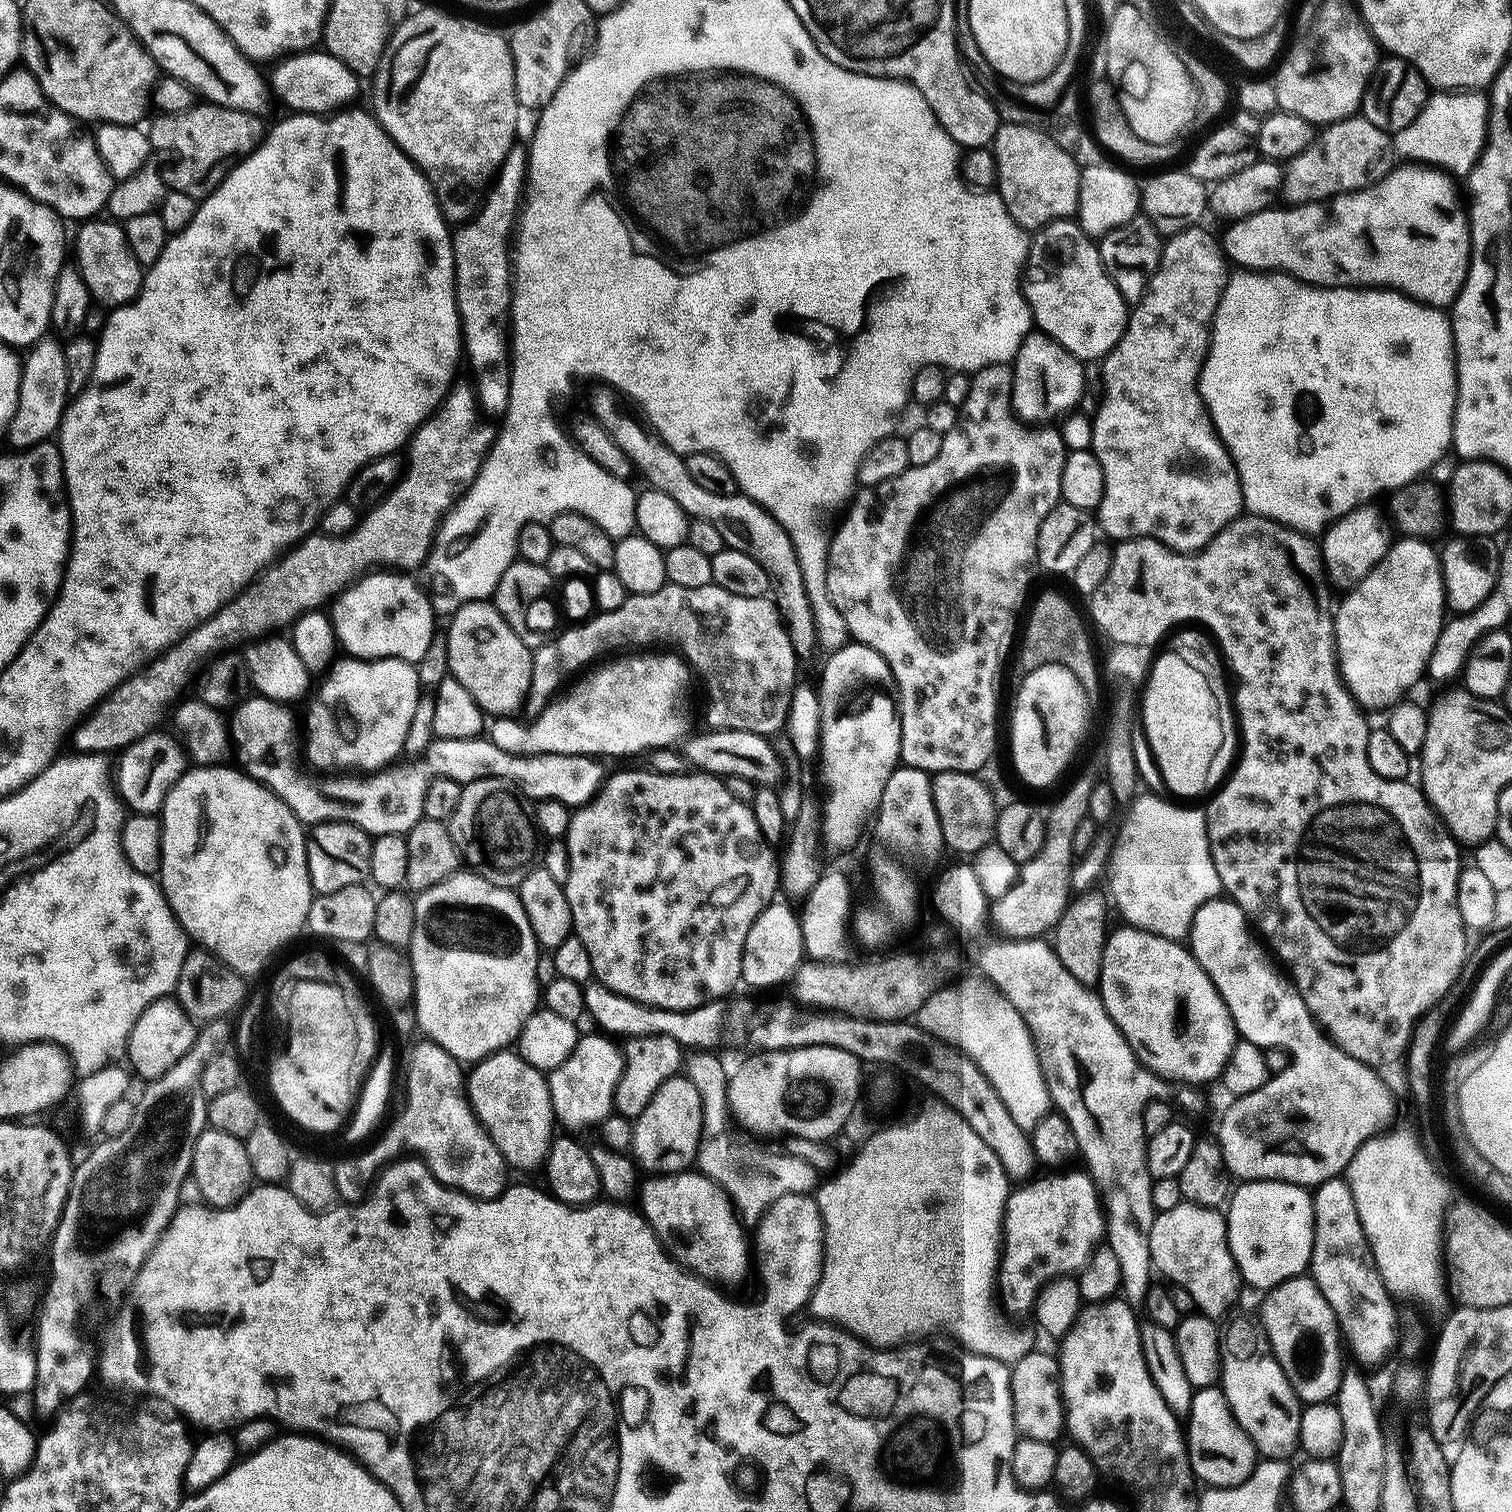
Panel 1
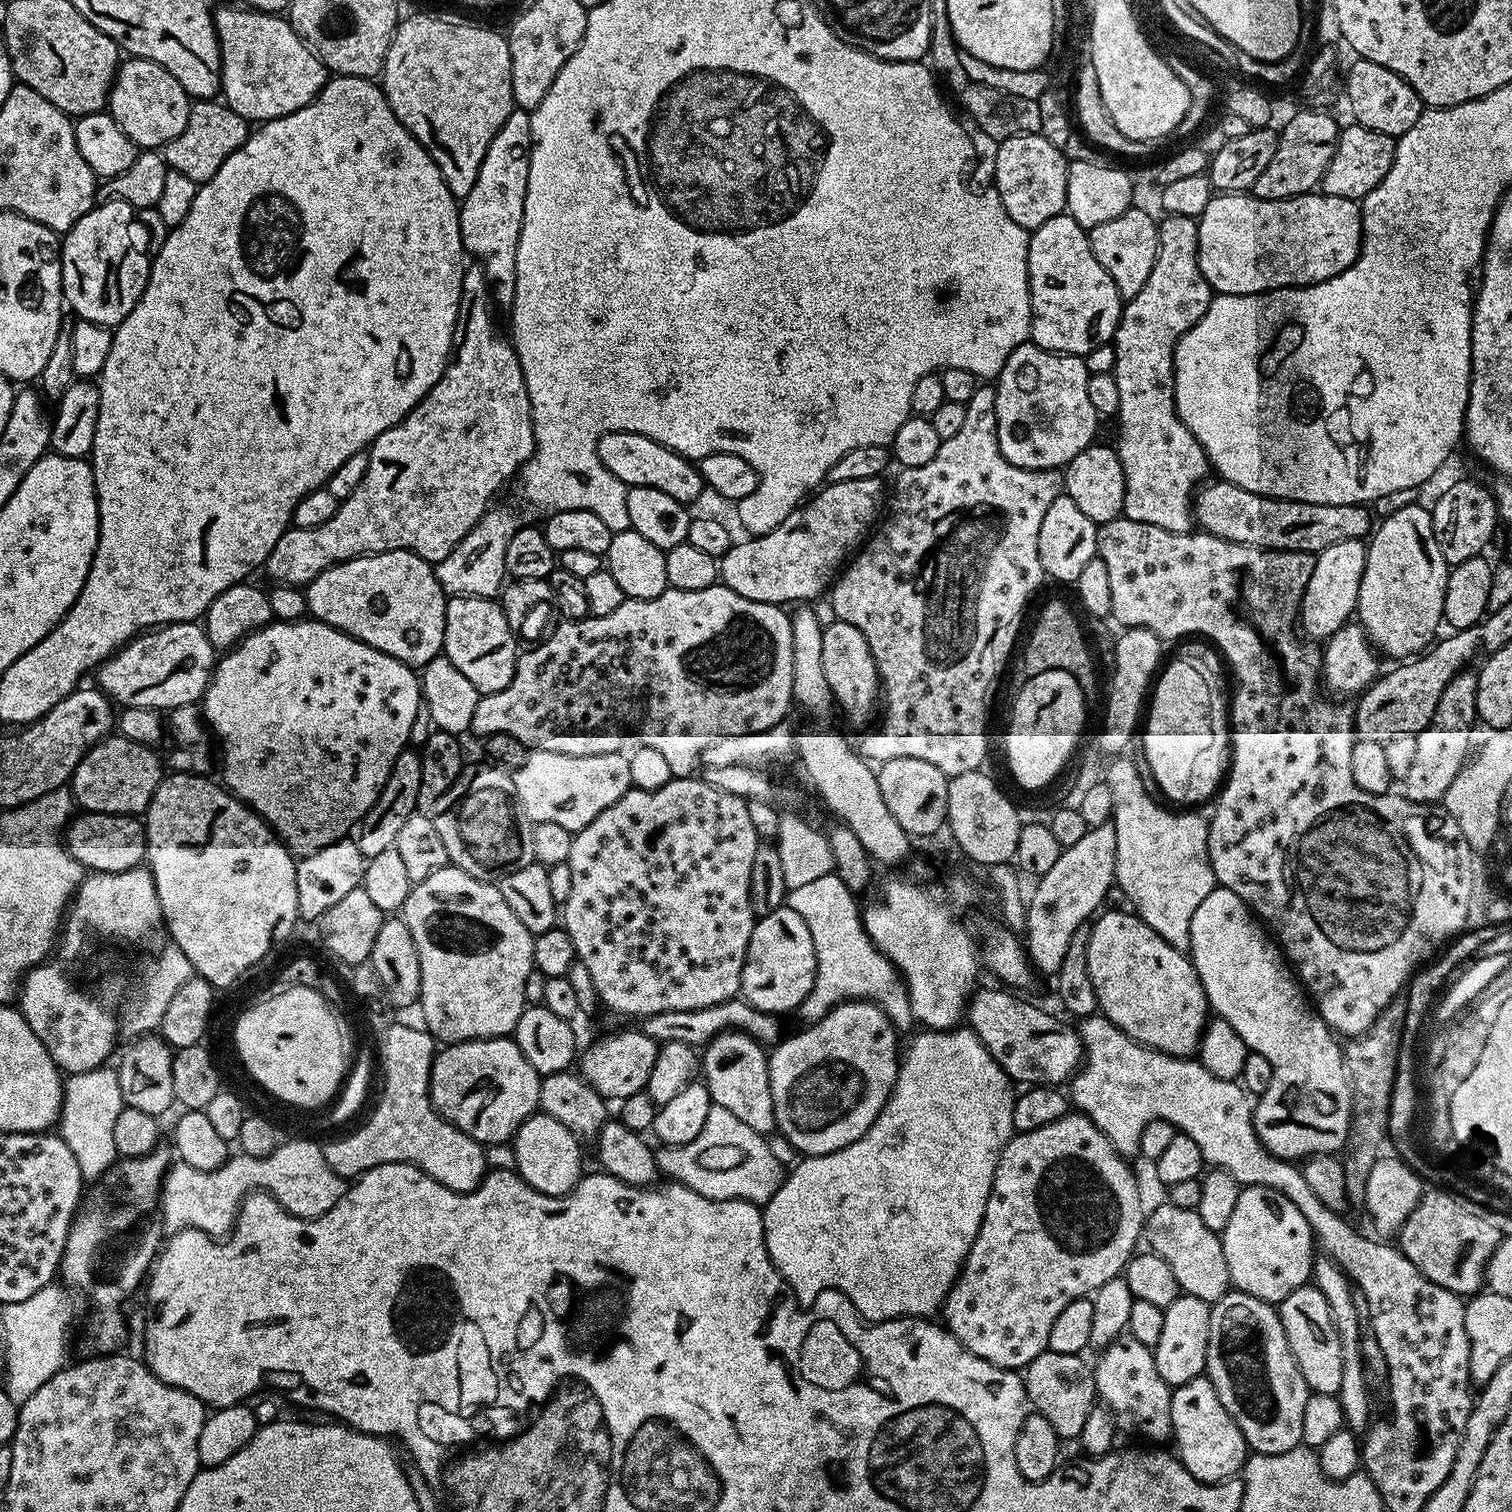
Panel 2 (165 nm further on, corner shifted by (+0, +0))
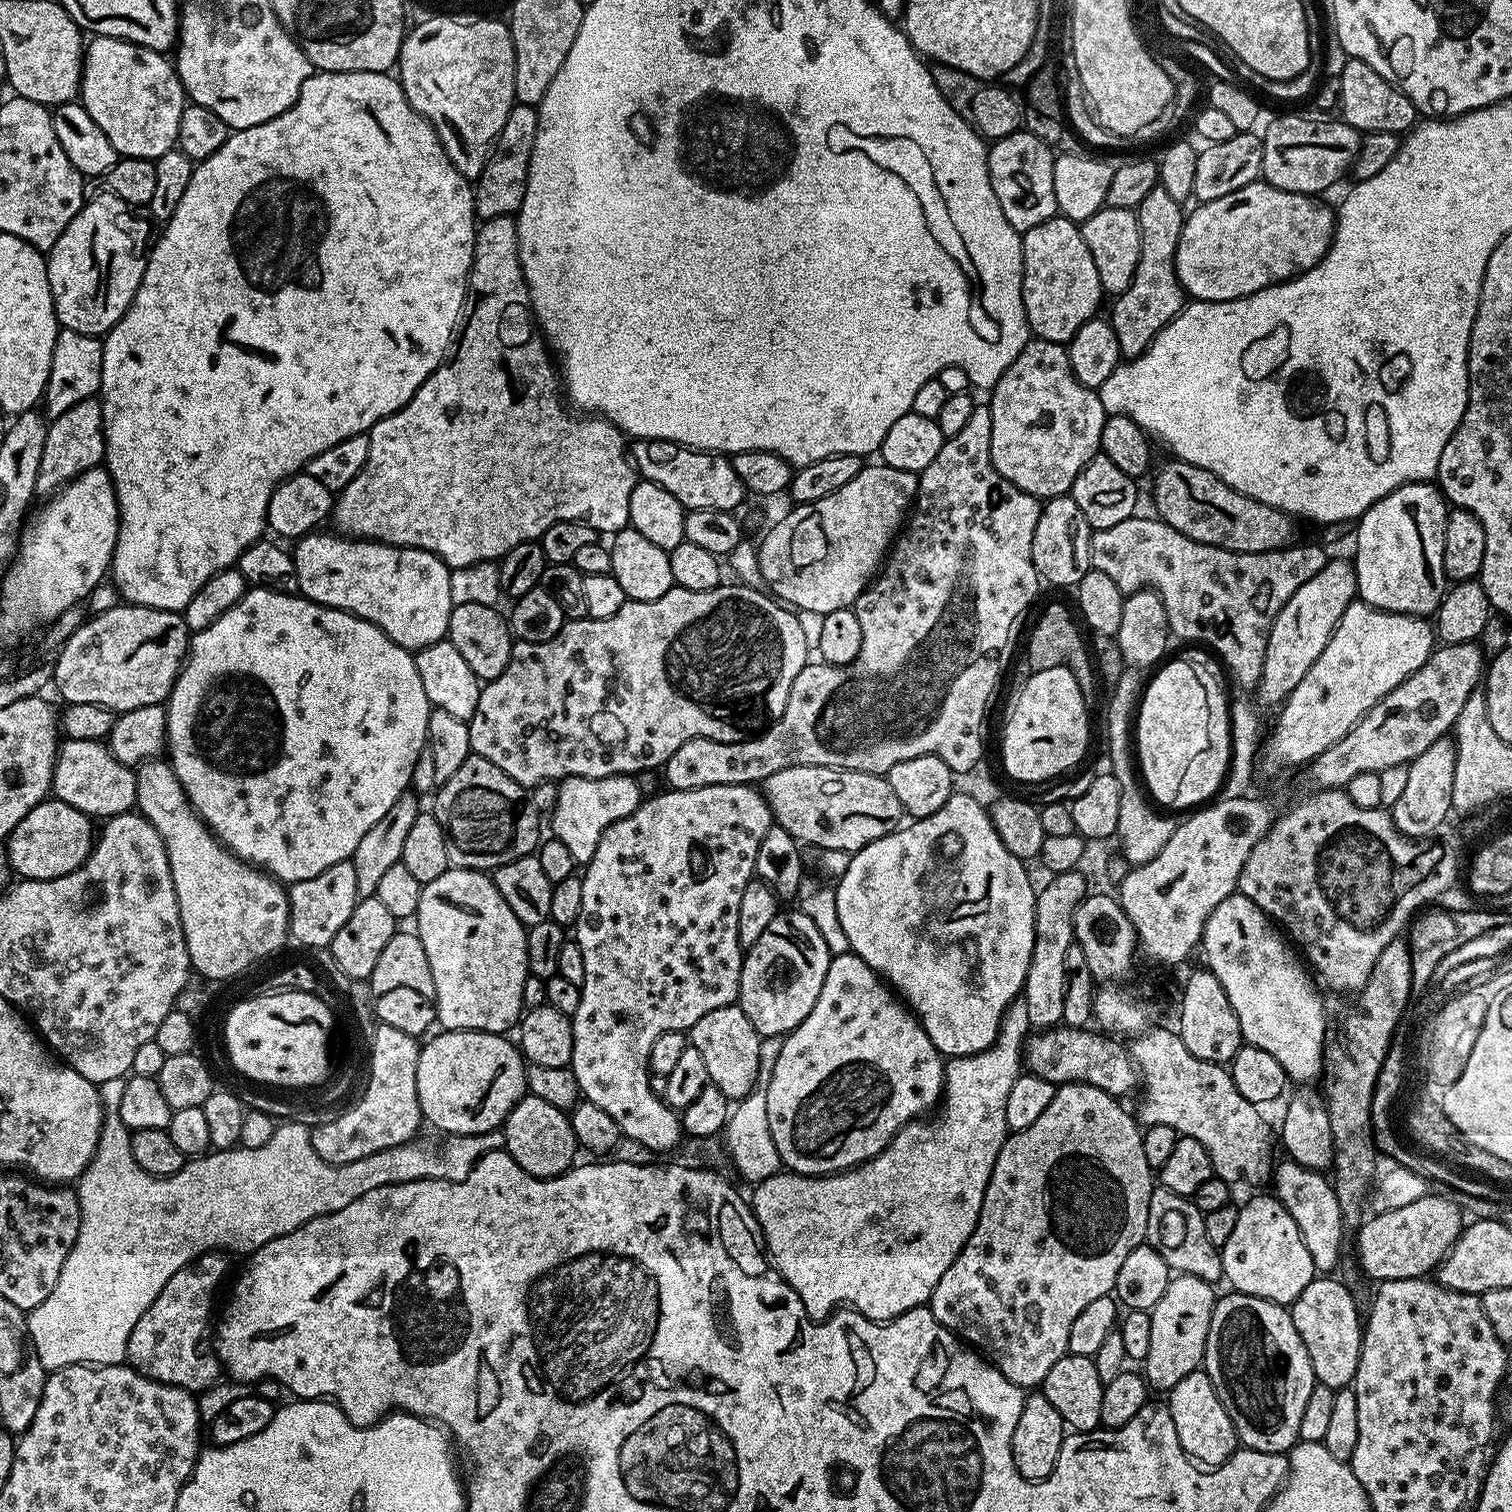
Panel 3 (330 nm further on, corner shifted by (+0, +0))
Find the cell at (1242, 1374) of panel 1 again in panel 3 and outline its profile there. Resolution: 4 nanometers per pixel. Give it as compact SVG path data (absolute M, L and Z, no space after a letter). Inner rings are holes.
M1235 1290L1229 1293L1229 1296L1221 1295L1217 1299L1212 1311L1210 1330L1206 1334L1203 1371L1207 1372L1222 1406L1226 1406L1226 1414L1230 1414L1243 1447L1259 1452L1287 1453L1300 1440L1302 1410L1306 1410L1310 1390L1314 1390L1318 1383L1310 1354L1294 1326L1291 1311L1285 1305Z

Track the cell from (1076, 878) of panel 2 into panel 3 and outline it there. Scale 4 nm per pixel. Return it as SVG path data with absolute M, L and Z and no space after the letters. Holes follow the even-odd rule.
M1080 870L1062 872L1053 875L1051 879L1036 894L1036 945L1022 993L1026 1002L1026 1015L1030 1017L1031 1027L1036 1030L1057 1027L1062 1021L1062 1002L1070 975L1068 947L1071 949L1074 944L1074 913L1090 888L1085 873Z

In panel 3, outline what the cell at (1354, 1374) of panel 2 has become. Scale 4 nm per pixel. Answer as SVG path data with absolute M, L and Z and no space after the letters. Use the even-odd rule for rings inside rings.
M1287 1158L1281 1160L1281 1164L1279 1161L1275 1165L1270 1177L1270 1185L1272 1184L1273 1188L1271 1188L1271 1191L1276 1199L1282 1202L1282 1206L1286 1206L1290 1218L1294 1218L1294 1226L1298 1226L1298 1234L1302 1234L1302 1242L1306 1242L1306 1250L1310 1253L1310 1262L1314 1262L1317 1273L1331 1273L1328 1271L1340 1260L1340 1247L1344 1244L1344 1231L1346 1231L1344 1215L1338 1206L1338 1198L1336 1197L1333 1181L1323 1172L1315 1172Z

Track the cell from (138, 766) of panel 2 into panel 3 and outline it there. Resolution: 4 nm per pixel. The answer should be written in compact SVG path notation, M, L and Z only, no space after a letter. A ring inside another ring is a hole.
M65 739L56 754L51 795L93 818L117 816L136 808L136 773L114 758L107 743Z

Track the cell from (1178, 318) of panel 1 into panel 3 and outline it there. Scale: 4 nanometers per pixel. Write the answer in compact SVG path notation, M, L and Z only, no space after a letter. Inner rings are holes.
M1159 186L1152 188L1135 209L1140 227L1140 261L1132 281L1115 297L1110 323L1118 346L1125 357L1140 356L1157 333L1172 321L1186 303L1186 293L1176 277L1176 247L1186 219L1181 201L1170 198Z

